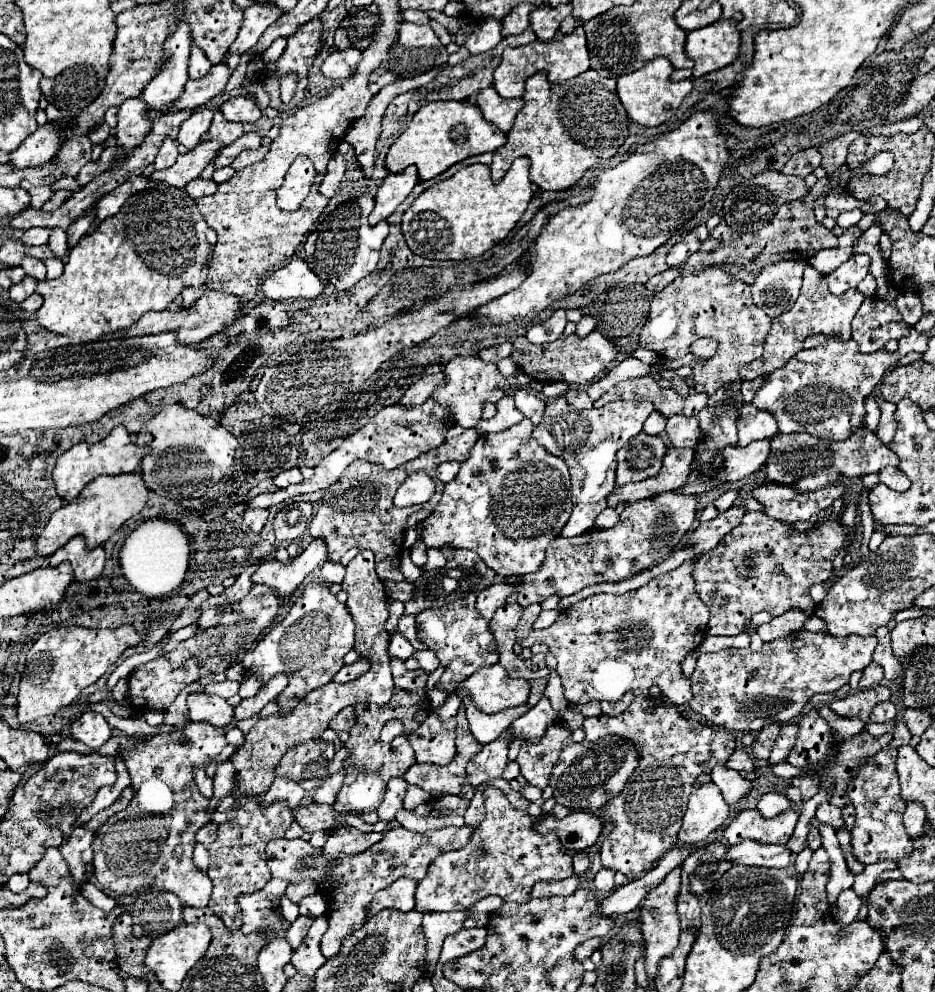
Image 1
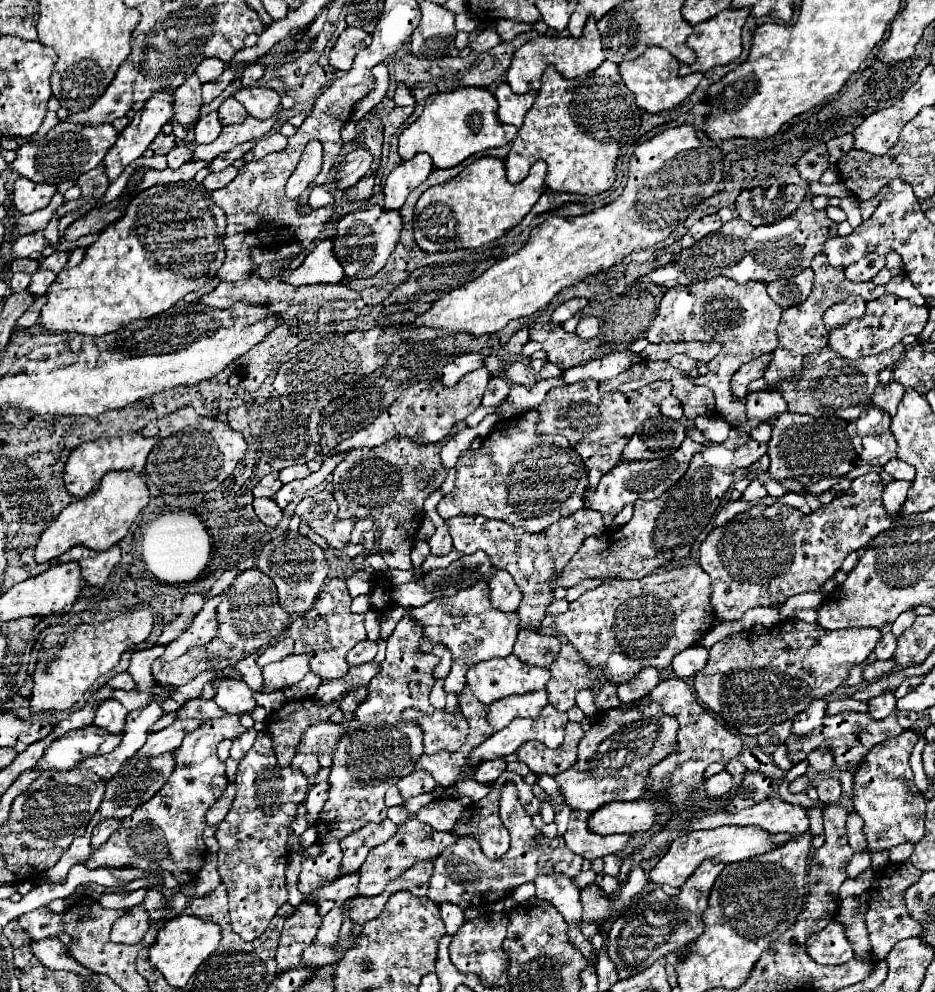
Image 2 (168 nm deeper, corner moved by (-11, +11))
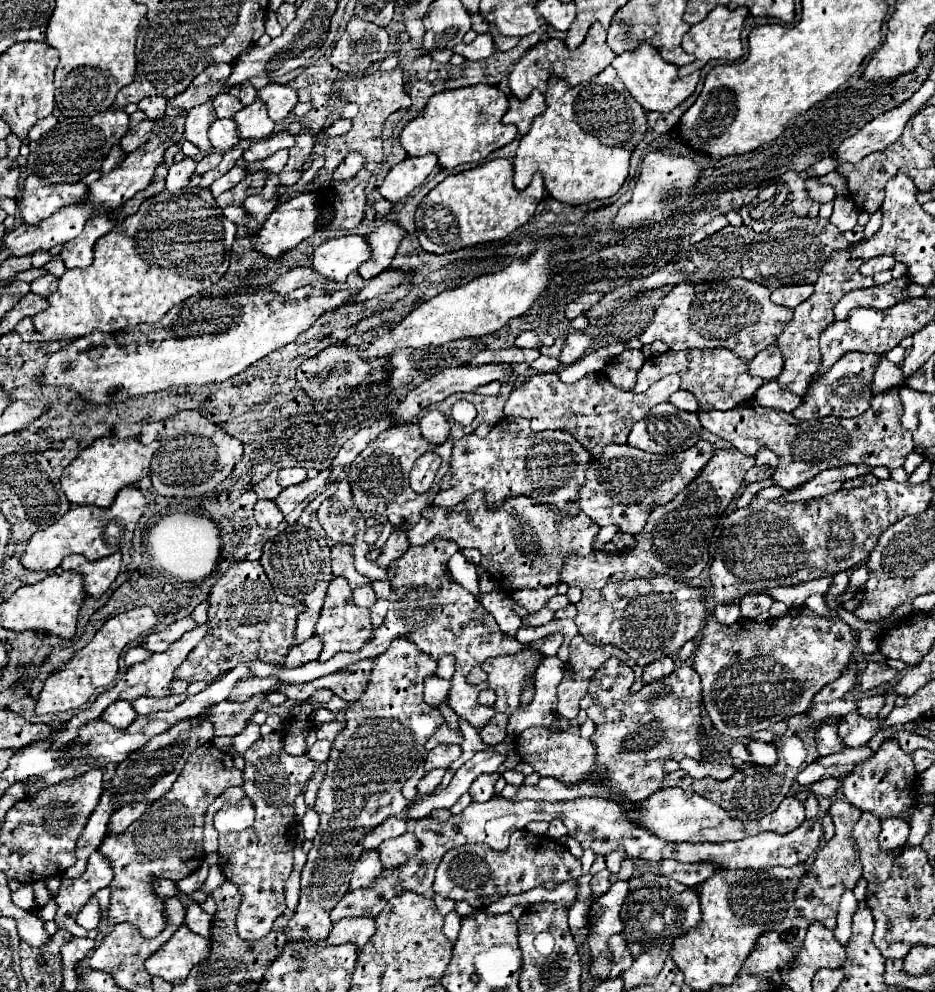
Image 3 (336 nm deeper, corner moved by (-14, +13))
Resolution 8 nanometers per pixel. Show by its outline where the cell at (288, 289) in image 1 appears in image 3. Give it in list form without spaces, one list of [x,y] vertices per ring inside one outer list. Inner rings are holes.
[[[343,236],[321,244],[315,250],[311,268],[327,278],[343,282],[369,258],[371,246],[365,236]]]

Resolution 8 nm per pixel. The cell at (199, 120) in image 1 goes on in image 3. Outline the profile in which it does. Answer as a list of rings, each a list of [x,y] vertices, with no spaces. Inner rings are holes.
[[[223,118],[213,122],[209,128],[209,140],[217,152],[227,152],[233,146],[237,146],[241,142],[241,136],[239,136],[235,120]]]

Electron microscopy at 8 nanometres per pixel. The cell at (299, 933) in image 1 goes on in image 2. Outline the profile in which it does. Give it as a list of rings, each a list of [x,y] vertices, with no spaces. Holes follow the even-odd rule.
[[[346,874],[328,886],[319,886],[318,896],[316,896],[318,898],[318,914],[324,916],[333,907],[341,906],[344,898],[356,896],[356,882],[358,882],[356,874]]]

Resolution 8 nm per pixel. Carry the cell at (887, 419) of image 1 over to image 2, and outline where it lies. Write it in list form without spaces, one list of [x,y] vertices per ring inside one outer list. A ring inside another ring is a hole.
[[[892,382],[888,386],[878,386],[872,402],[874,406],[878,406],[880,410],[884,410],[886,414],[890,414],[890,418],[896,414],[896,408],[904,396],[904,386],[900,382]]]

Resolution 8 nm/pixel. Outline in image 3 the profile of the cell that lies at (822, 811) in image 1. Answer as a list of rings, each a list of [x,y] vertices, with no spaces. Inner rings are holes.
[[[823,778],[823,780],[815,782],[815,784],[811,784],[811,792],[815,796],[819,796],[819,798],[831,798],[839,790],[839,786],[841,786],[839,780],[835,780],[835,778]]]

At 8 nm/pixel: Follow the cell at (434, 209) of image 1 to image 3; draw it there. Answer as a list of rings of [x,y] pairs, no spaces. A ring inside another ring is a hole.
[[[495,158],[491,162],[475,166],[471,170],[459,172],[455,176],[447,176],[419,202],[419,208],[415,212],[415,226],[417,226],[419,244],[425,252],[447,254],[447,252],[455,252],[461,248],[471,248],[471,246],[503,240],[533,216],[533,212],[535,212],[537,204],[543,200],[543,196],[545,196],[545,186],[543,186],[543,176],[539,176],[539,174],[533,176],[533,182],[523,192],[515,190],[513,164],[505,158]]]

